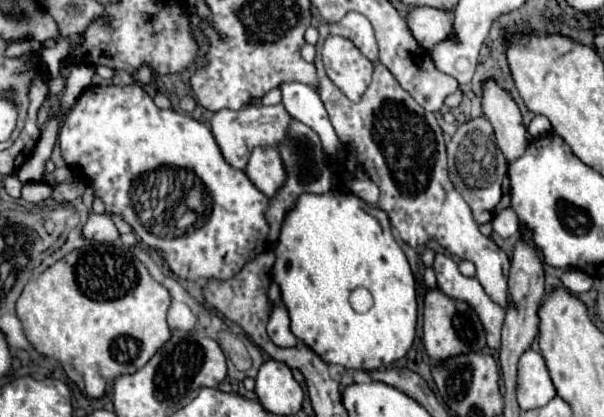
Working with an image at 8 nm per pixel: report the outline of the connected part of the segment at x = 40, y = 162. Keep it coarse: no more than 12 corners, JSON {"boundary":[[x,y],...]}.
{"boundary":[[51,119],[33,155],[17,171],[21,183],[39,183],[51,157],[59,119]]}

